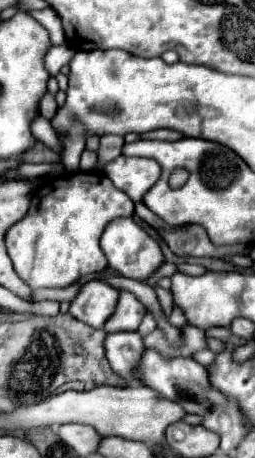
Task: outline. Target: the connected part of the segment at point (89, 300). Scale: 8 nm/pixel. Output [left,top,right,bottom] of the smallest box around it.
[69,281,119,327]

